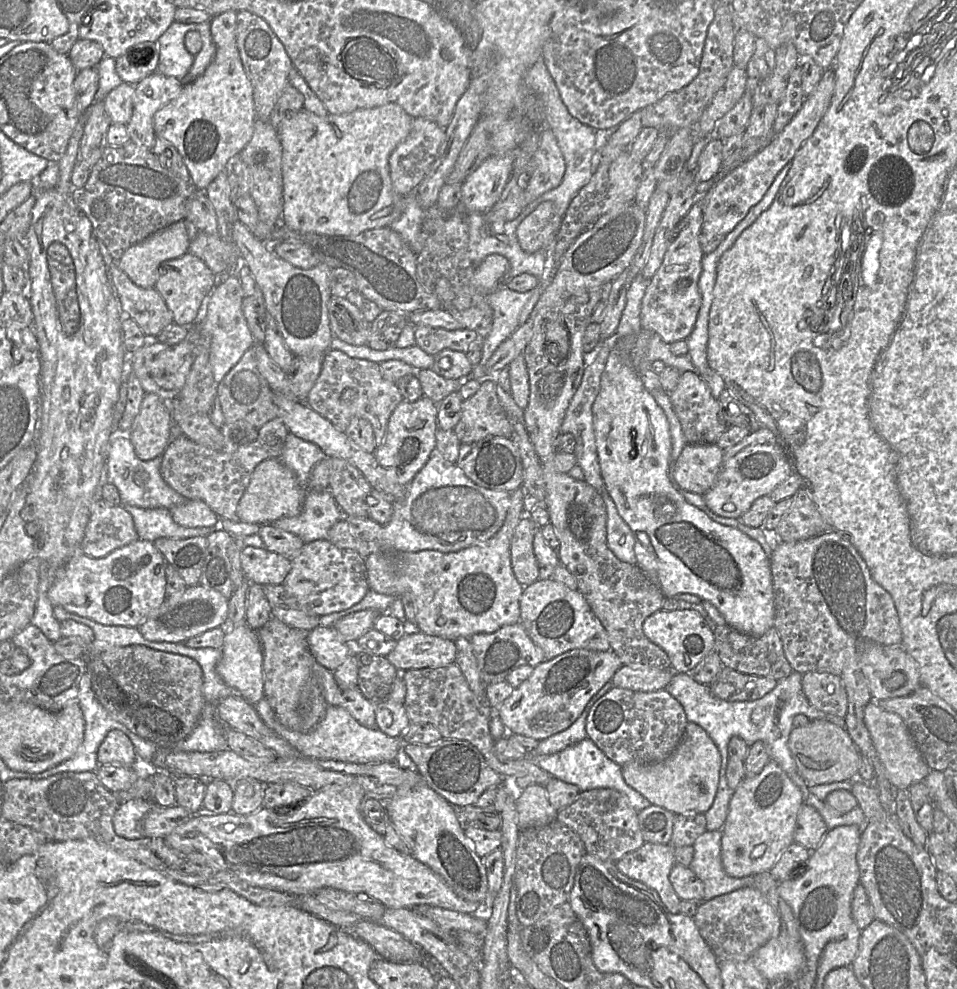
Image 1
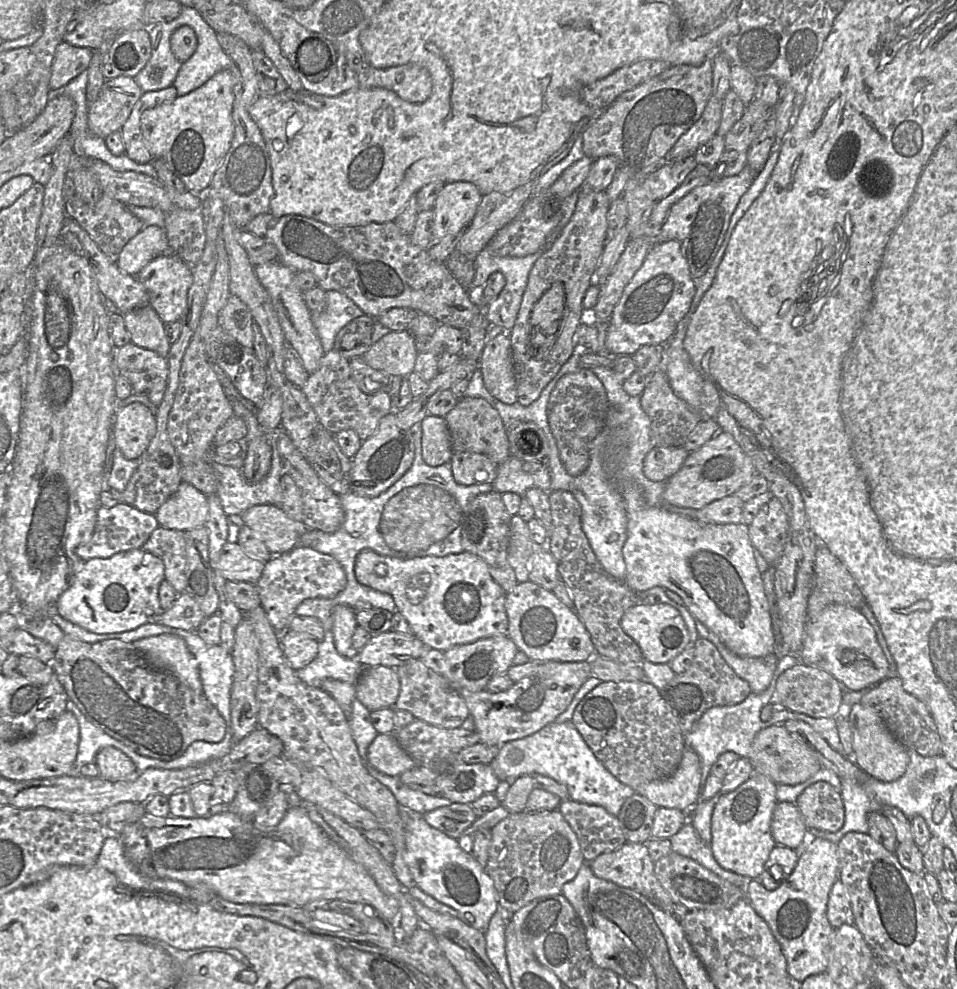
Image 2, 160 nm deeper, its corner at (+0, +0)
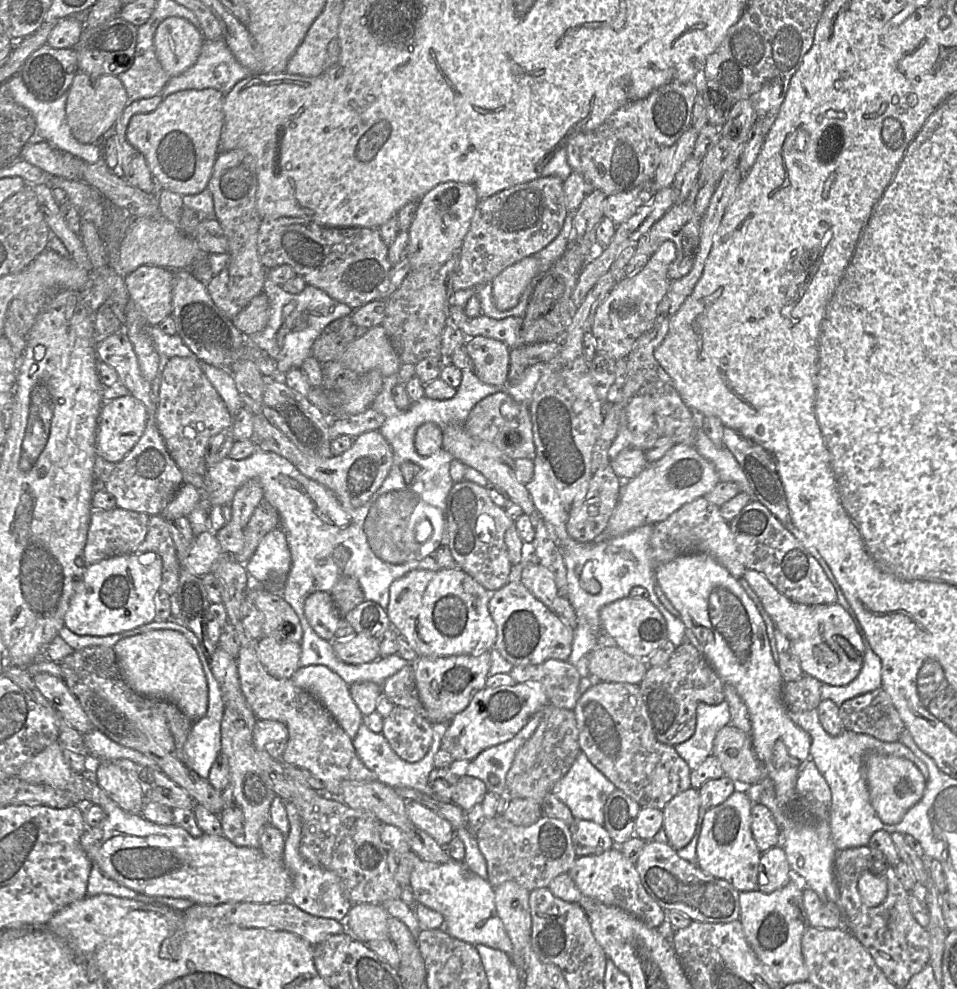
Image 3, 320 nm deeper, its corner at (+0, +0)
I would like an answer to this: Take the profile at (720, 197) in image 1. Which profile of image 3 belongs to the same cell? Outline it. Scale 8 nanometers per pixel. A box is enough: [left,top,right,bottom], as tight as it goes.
[625,199,702,280]

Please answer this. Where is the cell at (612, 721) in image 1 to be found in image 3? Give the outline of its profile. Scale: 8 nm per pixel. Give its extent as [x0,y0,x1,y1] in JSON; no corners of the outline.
[573,682,691,810]

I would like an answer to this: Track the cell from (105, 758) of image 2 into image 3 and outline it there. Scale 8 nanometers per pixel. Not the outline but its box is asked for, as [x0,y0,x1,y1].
[93,762,145,813]

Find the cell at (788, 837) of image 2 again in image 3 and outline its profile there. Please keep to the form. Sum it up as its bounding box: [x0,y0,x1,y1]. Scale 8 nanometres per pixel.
[751,803,780,853]

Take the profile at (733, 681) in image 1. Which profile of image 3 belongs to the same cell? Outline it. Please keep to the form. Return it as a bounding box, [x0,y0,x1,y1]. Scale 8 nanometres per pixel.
[638,642,725,747]

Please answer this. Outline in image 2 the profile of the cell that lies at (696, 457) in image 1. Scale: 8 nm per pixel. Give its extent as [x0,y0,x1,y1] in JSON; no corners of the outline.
[643,446,689,481]

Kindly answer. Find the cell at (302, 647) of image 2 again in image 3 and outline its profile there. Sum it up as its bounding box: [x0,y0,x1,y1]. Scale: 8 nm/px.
[256,637,300,679]

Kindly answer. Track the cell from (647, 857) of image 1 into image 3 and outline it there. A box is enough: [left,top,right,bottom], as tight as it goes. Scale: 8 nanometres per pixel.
[567,846,667,928]

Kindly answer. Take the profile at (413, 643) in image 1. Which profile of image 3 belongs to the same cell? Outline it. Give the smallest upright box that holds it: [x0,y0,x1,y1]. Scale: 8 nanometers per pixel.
[333,634,380,664]

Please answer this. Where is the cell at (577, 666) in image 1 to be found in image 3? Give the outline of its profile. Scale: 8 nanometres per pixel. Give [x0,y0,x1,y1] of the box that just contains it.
[440,682,549,761]

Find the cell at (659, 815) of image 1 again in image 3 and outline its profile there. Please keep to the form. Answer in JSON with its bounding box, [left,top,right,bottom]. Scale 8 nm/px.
[603,788,640,845]

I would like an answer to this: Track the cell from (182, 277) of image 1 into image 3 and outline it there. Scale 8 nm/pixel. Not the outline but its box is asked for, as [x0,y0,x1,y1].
[125,265,173,326]

